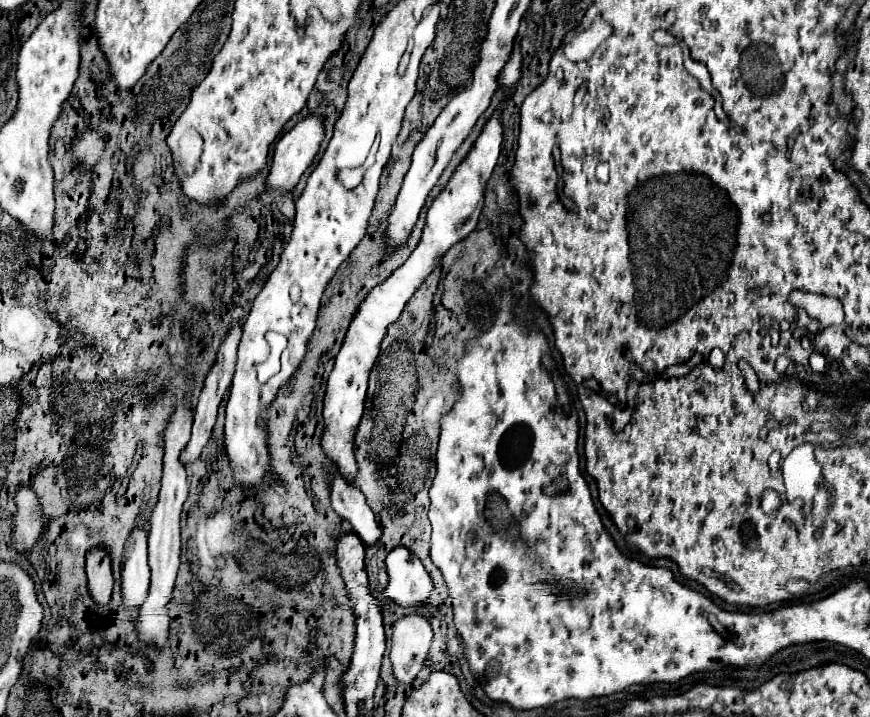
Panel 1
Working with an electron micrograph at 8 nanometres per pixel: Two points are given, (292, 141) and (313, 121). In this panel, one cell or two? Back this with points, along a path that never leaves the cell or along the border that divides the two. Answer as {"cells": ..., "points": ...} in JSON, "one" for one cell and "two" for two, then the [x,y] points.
{"cells":"one","points":[[301,133]]}

